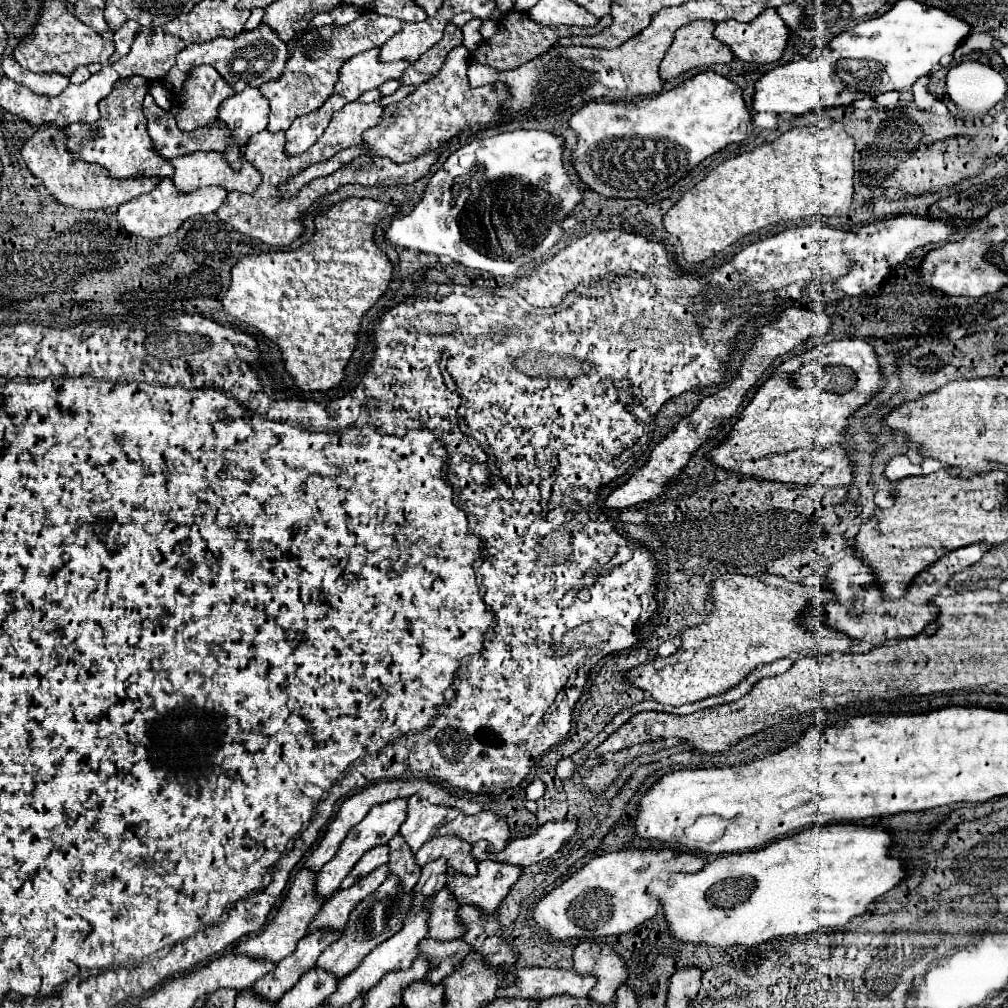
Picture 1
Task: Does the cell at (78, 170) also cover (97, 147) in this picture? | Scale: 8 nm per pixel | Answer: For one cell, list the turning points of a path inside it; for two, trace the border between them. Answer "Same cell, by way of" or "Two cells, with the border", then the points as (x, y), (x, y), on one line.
Two cells, with the border (68, 128), (67, 149), (68, 152), (72, 153), (72, 156), (81, 161), (86, 161), (88, 164), (102, 165), (110, 178), (130, 179), (144, 176)

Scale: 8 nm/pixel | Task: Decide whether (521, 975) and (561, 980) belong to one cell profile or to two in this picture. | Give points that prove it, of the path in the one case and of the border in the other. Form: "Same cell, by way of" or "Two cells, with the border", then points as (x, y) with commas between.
Same cell, by way of (543, 984)

